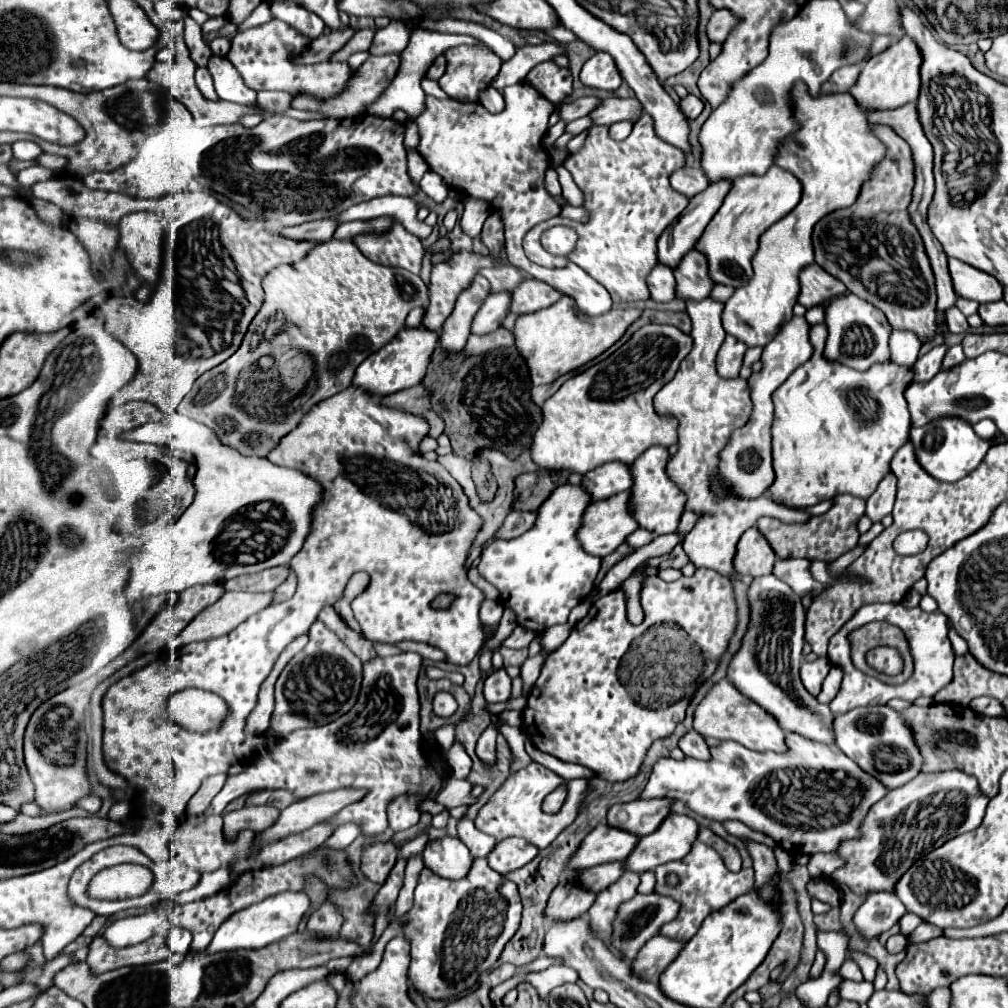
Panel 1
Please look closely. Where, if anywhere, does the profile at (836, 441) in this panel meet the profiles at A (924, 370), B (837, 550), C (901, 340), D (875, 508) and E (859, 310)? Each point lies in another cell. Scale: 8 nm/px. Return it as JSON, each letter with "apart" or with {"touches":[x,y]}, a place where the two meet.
{"A":{"touches":[913,374]},"B":{"touches":[851,495]},"C":{"touches":[901,364]},"D":{"touches":[878,484]},"E":{"touches":[839,362]}}

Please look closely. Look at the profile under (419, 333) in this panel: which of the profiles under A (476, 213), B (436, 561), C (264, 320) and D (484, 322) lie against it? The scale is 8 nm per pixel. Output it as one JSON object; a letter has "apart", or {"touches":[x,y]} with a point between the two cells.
{"A":"apart","B":{"touches":[367,390]},"C":{"touches":[372,353]},"D":"apart"}

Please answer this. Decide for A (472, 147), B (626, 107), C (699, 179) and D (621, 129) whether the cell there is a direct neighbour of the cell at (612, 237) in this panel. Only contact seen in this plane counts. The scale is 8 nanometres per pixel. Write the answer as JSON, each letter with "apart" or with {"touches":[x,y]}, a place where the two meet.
{"A":{"touches":[566,263]},"B":{"touches":[601,125]},"C":{"touches":[675,188]},"D":{"touches":[622,139]}}

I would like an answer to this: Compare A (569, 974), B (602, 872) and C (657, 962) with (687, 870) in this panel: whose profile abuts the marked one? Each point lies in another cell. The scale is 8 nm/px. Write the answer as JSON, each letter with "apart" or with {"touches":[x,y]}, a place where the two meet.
{"A":"apart","B":"apart","C":{"touches":[672,938]}}

